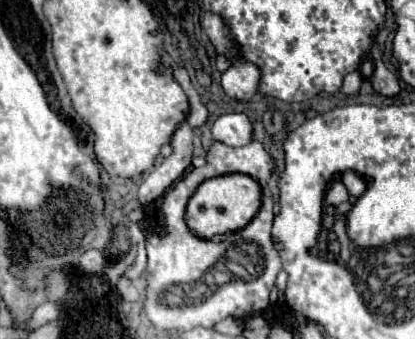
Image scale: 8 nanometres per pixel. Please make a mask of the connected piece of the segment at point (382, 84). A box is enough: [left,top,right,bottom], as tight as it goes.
[371,40,399,97]

